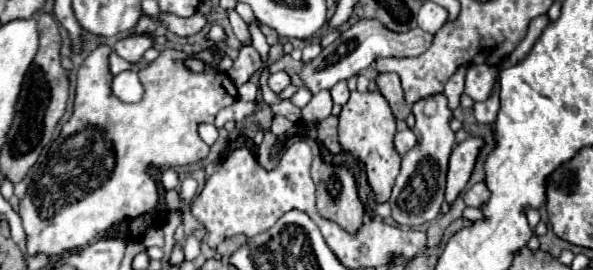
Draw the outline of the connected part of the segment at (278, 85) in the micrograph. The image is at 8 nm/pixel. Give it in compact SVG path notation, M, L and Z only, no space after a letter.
M276 72L276 74L272 74L270 78L268 78L268 88L272 90L272 92L282 92L286 86L290 84L290 76L286 74L286 72Z

